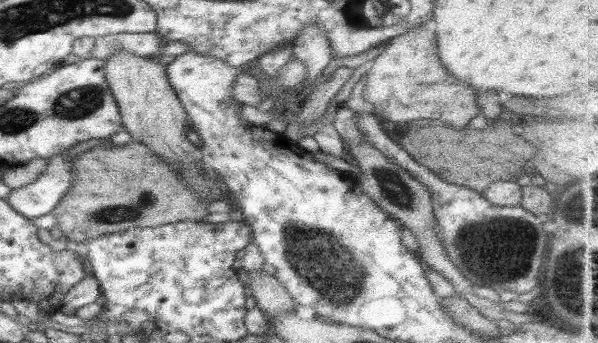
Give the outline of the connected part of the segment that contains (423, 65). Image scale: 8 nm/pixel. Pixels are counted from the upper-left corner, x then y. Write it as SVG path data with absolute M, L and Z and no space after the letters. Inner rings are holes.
M423 24L390 38L380 54L369 62L369 69L365 72L366 83L362 98L367 107L388 122L430 118L440 120L454 130L464 128L478 114L474 90L448 76L436 56L434 33ZM442 118L452 118L452 124L444 122Z

